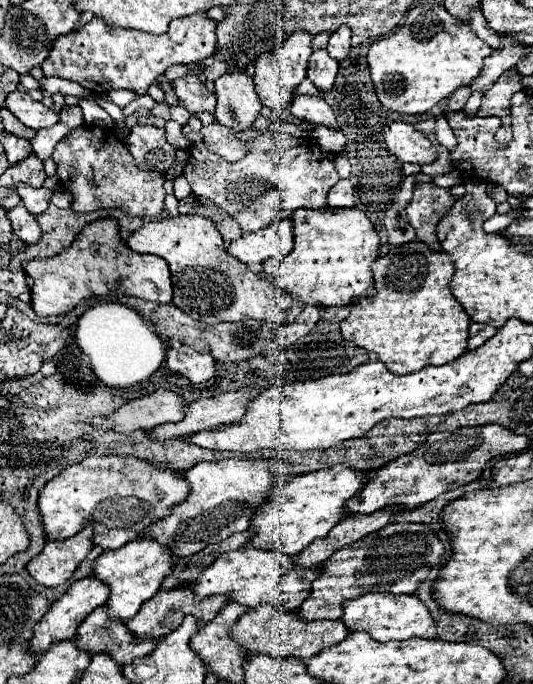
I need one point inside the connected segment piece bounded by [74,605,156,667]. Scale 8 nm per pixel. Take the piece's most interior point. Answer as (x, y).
(98, 633)

